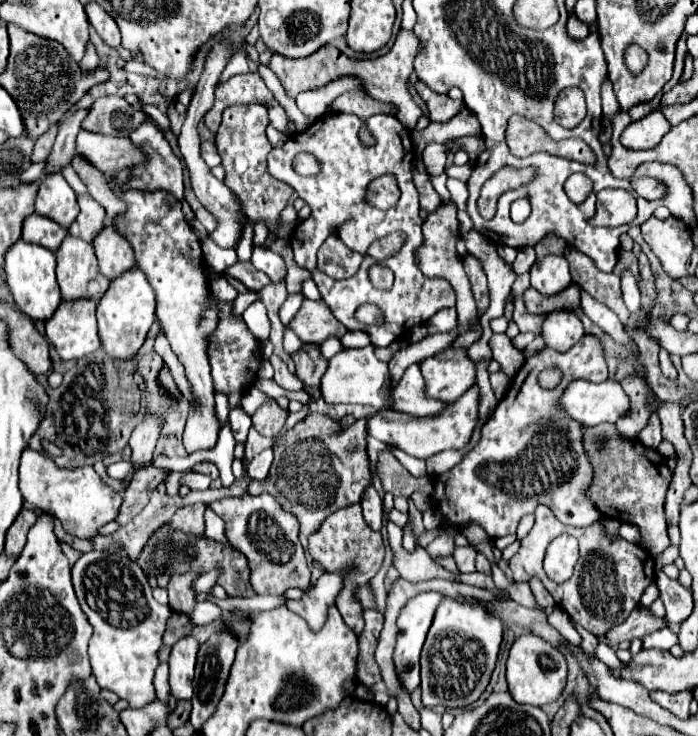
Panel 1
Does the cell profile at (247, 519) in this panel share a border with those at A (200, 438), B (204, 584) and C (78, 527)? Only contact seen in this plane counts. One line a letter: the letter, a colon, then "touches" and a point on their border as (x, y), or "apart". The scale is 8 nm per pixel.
A: apart
B: apart
C: apart

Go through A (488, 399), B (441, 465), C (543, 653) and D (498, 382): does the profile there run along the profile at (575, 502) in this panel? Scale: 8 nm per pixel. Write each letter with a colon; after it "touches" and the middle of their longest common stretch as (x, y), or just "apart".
A: touches (493, 411)
B: touches (465, 455)
C: apart
D: touches (506, 390)

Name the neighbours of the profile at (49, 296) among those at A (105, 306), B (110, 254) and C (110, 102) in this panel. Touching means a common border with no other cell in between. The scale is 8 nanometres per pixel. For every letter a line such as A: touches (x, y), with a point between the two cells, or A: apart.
A: apart
B: apart
C: apart

